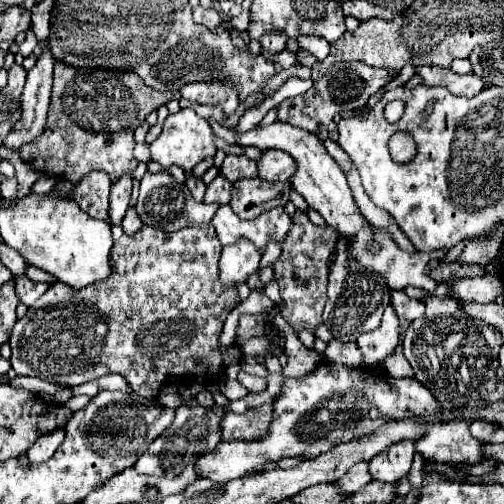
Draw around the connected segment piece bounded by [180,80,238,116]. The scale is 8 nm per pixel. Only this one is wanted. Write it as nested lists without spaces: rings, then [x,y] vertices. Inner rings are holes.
[[[194,82],[184,86],[182,96],[186,100],[194,100],[200,104],[220,104],[222,110],[230,116],[238,106],[238,90],[222,84],[222,82]]]

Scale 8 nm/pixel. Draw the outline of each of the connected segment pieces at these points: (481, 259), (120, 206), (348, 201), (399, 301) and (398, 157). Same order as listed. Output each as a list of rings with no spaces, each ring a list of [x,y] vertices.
[[[490,240],[490,242],[484,242],[484,244],[470,242],[470,244],[466,244],[466,248],[460,254],[458,262],[464,262],[464,264],[482,264],[484,266],[484,264],[488,264],[496,256],[498,246],[500,246],[498,240],[496,242]]]
[[[126,174],[120,178],[120,182],[112,184],[110,190],[110,224],[120,224],[130,202],[130,192],[132,192],[132,178]]]
[[[276,120],[268,126],[254,126],[248,132],[238,132],[236,142],[240,146],[256,146],[260,150],[282,150],[282,152],[290,154],[296,162],[296,172],[290,178],[294,190],[298,190],[306,198],[310,208],[314,208],[332,228],[340,230],[344,236],[356,234],[356,230],[360,226],[370,226],[368,220],[360,214],[360,210],[352,198],[344,172],[334,164],[332,156],[324,148],[324,142],[316,134],[296,128],[288,122]]]
[[[392,290],[392,306],[396,308],[396,314],[400,318],[406,318],[406,320],[416,320],[420,316],[424,316],[424,304],[414,300],[414,298],[408,298],[402,290]]]
[[[392,134],[392,138],[388,140],[388,150],[390,150],[394,162],[408,164],[416,156],[416,142],[410,134]]]

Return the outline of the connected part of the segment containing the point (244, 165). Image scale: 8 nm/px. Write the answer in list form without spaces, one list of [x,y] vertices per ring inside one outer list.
[[[228,154],[220,166],[220,174],[234,184],[240,178],[256,178],[256,162],[248,160],[246,156],[232,156]]]

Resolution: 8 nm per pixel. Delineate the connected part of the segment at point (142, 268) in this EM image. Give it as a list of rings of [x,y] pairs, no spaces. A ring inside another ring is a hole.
[[[212,224],[188,226],[172,234],[142,226],[134,236],[122,236],[112,248],[110,278],[80,290],[66,286],[64,282],[54,282],[52,288],[28,308],[28,314],[16,322],[10,336],[12,368],[16,374],[36,376],[62,386],[78,386],[116,372],[122,374],[132,390],[146,400],[158,396],[160,384],[166,378],[206,376],[206,380],[214,380],[220,374],[220,368],[224,374],[230,360],[240,360],[242,356],[238,346],[230,346],[222,354],[218,348],[222,324],[238,304],[236,288],[220,286],[216,270],[220,252],[222,244]]]

